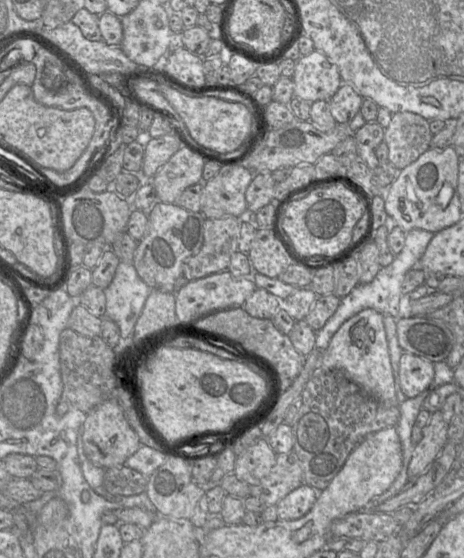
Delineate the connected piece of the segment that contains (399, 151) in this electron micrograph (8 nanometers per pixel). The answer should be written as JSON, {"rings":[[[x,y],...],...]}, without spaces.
{"rings":[[[412,112],[392,114],[389,125],[384,129],[384,142],[388,147],[388,161],[398,170],[402,170],[431,148],[433,134],[429,121]]]}

